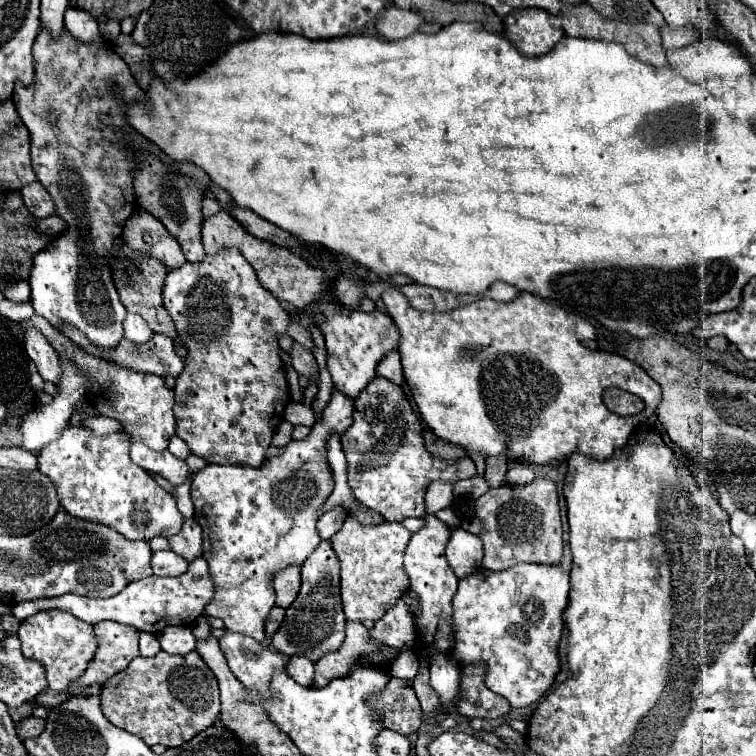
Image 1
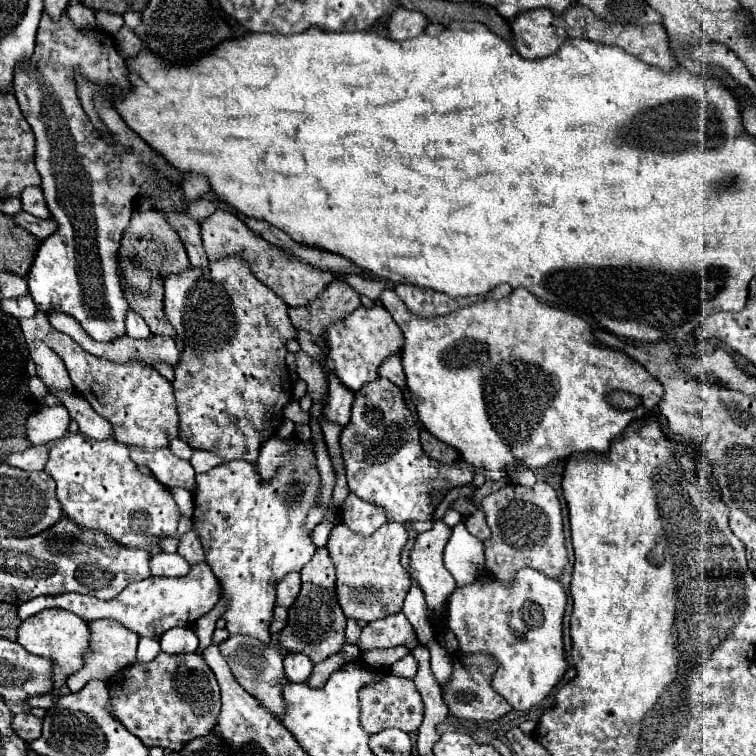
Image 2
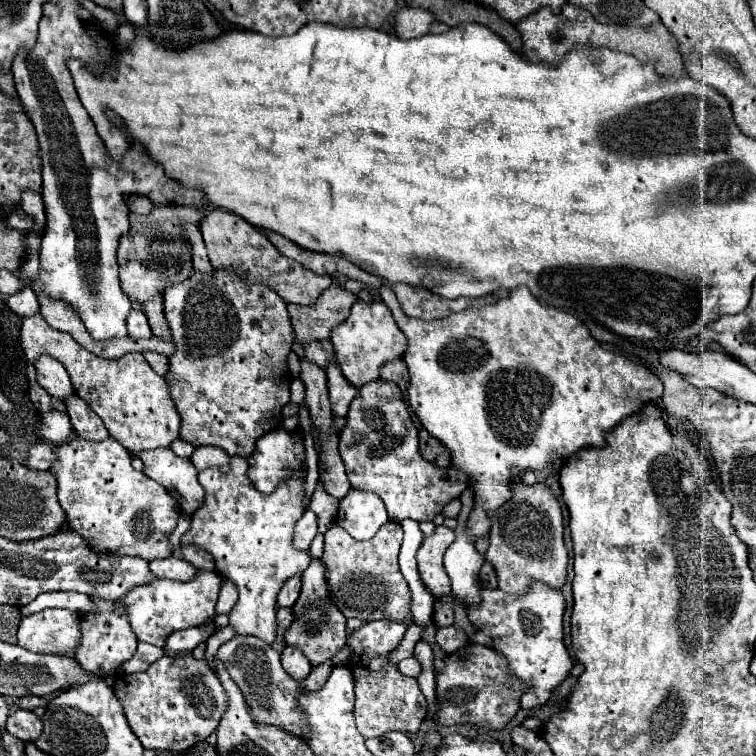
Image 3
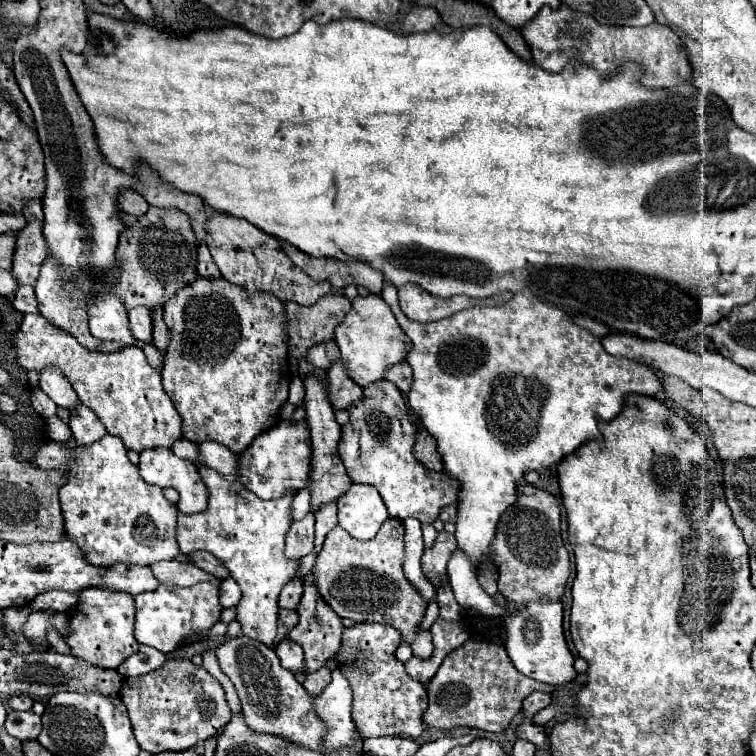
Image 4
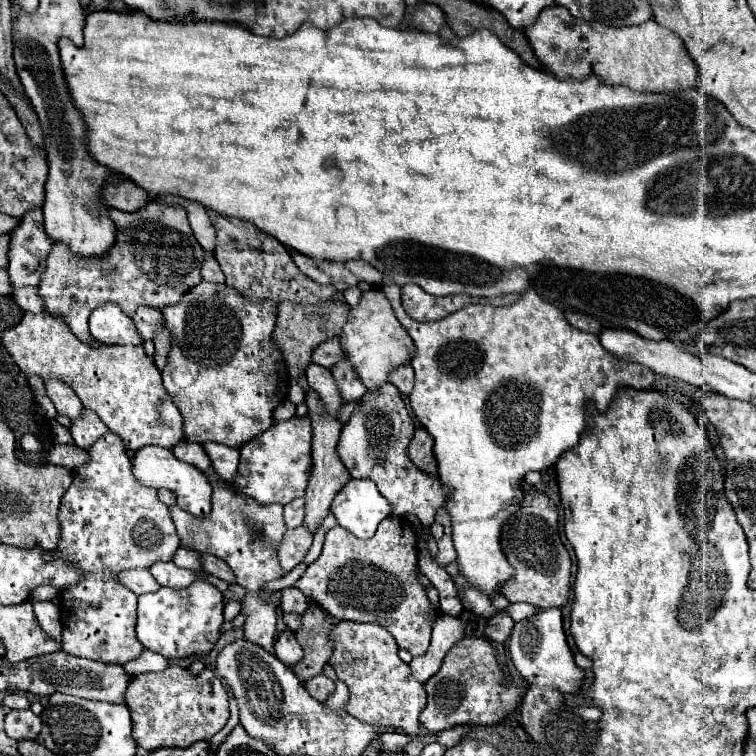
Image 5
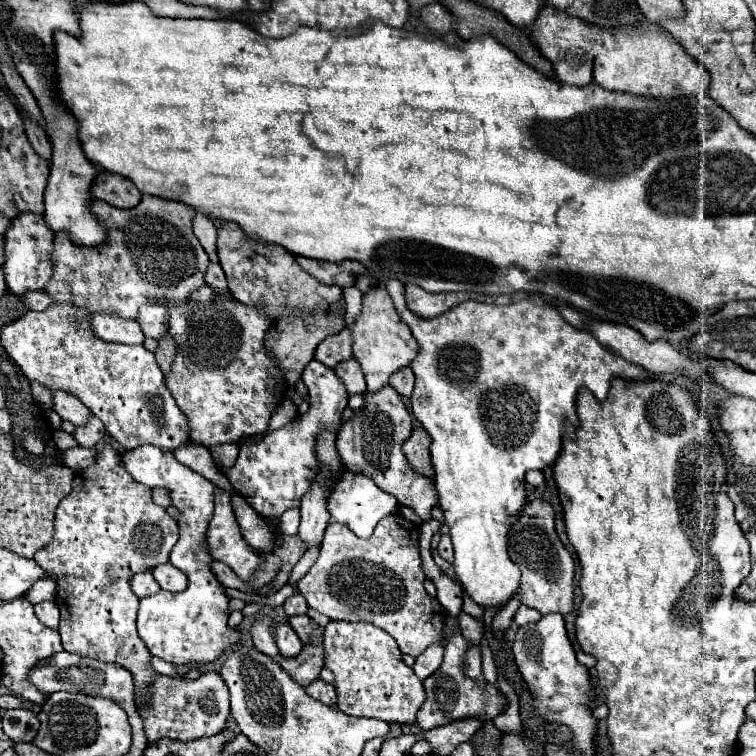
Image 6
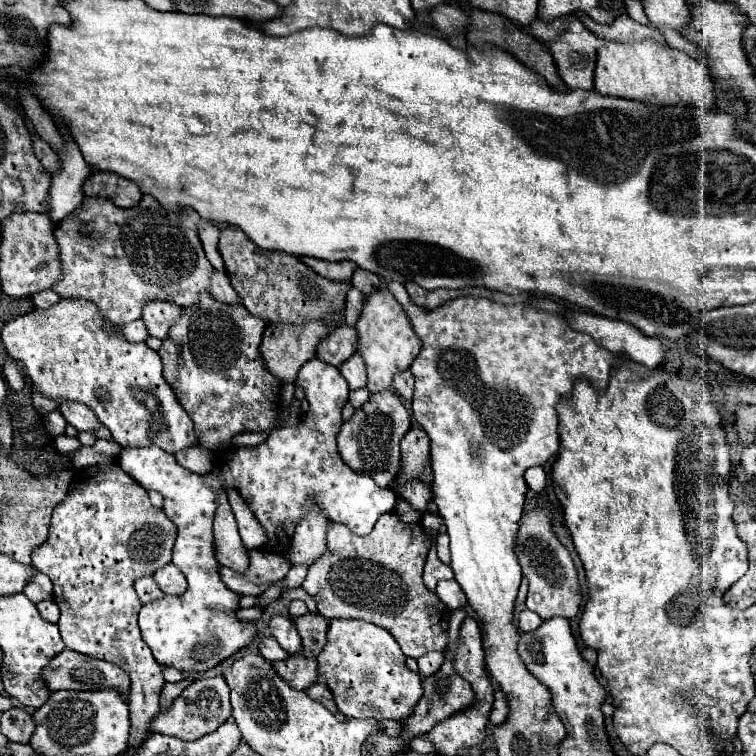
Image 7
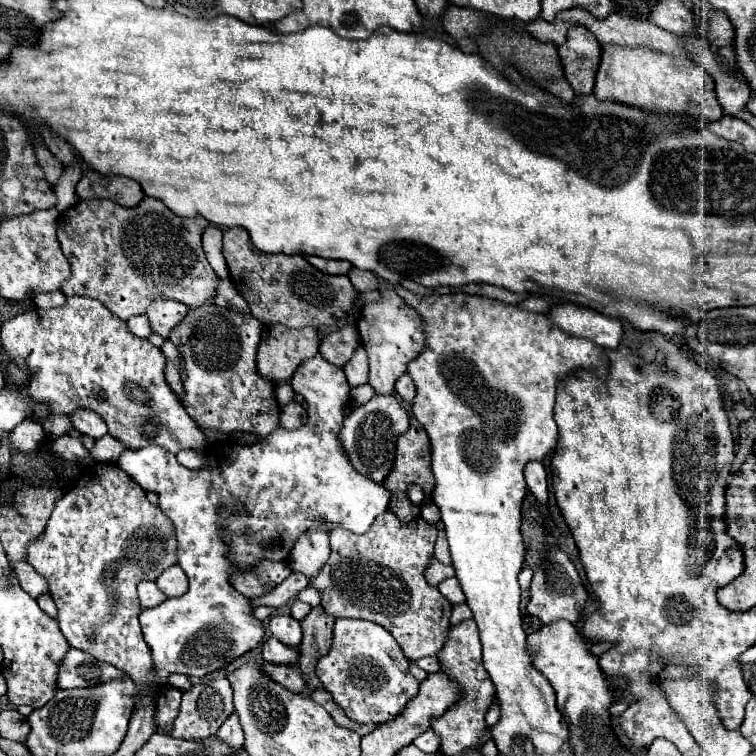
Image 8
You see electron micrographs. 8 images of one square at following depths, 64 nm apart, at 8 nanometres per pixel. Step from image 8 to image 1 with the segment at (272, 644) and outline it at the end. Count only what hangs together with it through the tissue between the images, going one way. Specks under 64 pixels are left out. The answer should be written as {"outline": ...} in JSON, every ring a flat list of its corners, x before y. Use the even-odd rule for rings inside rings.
{"outline":[[332,392,328,406,322,412,322,420,316,422,304,440,292,440,280,456,270,458,260,468,248,466,220,466,208,464,194,474,190,498,194,502,194,520,202,526,204,558,210,564,210,578,214,582,214,596,206,604,204,614,222,618,226,630,246,634,258,642,264,640,264,620,274,606,274,572,288,564,302,564,308,554,322,542,316,530,318,510,332,494,334,480,326,460,326,446,332,434,342,436,352,426,352,400,340,392]]}

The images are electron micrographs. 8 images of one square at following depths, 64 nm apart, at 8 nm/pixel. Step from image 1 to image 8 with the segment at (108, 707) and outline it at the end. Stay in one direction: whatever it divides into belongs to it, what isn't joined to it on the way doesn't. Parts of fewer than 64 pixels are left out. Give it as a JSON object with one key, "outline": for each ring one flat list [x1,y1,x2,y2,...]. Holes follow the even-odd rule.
{"outline":[[212,678,212,680,200,682,200,684,192,686,190,690,186,690,182,694,180,712,174,718,172,730,168,734,174,736,174,738,182,738,182,740,200,740,200,738,204,740,204,738,210,738,232,712,234,712,232,688,230,688,226,678]]}

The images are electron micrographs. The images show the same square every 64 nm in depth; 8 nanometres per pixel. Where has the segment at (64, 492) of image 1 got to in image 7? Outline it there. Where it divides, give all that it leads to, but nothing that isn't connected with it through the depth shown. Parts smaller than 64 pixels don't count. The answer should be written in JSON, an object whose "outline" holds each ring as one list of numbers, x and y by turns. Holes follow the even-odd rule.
{"outline":[[108,462,88,468,86,476,90,478,78,478,78,482,72,484,68,496,54,508,48,540,32,552,32,564,54,584,54,602,60,608,58,628,66,648,116,664,130,674,134,694,134,706,130,706,130,746,134,746,146,738,148,720,152,720,150,716,160,712,160,692,164,686,160,664,154,660,138,630,136,618,142,604,134,592,134,580,140,576,152,576,156,568,172,560,172,546,178,530,162,508,152,506,148,490,142,488,132,476,128,476,120,464,118,478,114,478,110,472]]}

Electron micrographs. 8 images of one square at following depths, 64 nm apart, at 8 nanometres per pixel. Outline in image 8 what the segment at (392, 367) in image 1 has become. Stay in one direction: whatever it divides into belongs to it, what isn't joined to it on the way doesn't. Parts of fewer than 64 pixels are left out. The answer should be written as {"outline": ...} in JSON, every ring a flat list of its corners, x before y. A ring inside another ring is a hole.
{"outline":[[408,372,402,374,402,376,396,380,396,394,398,394,404,402,412,404,412,400,414,400,414,382,412,382,412,378,410,378]]}

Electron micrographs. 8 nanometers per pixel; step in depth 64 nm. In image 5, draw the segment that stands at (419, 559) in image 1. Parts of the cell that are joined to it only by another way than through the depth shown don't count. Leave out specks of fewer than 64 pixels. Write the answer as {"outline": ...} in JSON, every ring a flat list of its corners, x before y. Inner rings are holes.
{"outline":[[444,534,440,540,438,540,438,554,434,556,434,562,444,568,446,564,454,562,456,560,456,548,454,548,454,542,448,534]]}

